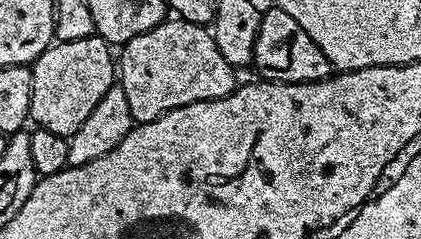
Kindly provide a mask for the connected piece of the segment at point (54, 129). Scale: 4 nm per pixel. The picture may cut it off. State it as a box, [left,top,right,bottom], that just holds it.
[30,35,117,138]

